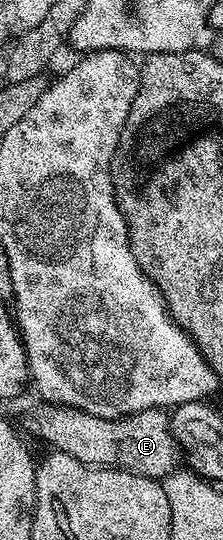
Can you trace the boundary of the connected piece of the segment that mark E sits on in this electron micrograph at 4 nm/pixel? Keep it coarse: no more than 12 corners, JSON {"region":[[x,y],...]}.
{"region":[[36,402],[24,428],[94,468],[160,480],[182,453],[169,413],[120,420]]}

